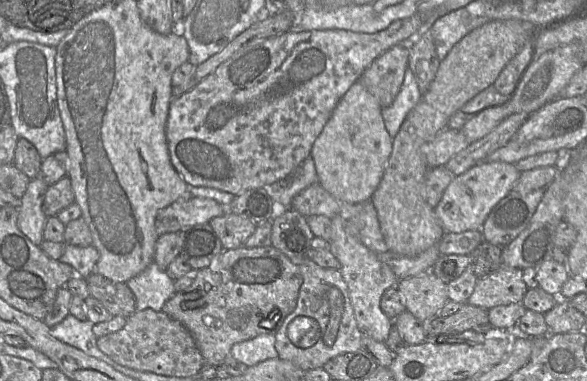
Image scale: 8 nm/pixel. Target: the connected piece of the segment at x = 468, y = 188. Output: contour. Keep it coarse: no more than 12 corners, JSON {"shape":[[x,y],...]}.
{"shape":[[515,164],[455,176],[434,208],[444,230],[480,230],[512,191]]}

